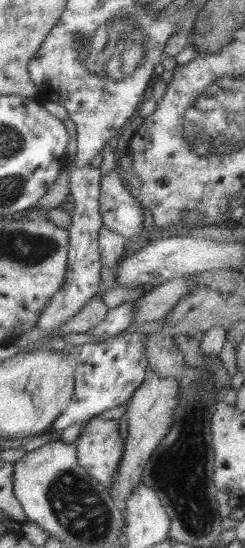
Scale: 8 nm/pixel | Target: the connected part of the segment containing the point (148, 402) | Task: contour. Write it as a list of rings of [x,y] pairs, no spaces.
[[[156,371],[146,372],[144,380],[134,390],[124,406],[119,410],[124,412],[127,424],[127,436],[124,440],[123,454],[120,456],[116,476],[112,480],[112,486],[106,488],[108,493],[118,501],[126,501],[133,487],[141,482],[142,471],[152,452],[158,443],[164,438],[164,432],[168,432],[168,426],[172,426],[172,410],[176,408],[180,383],[178,380],[168,377],[160,377]]]

